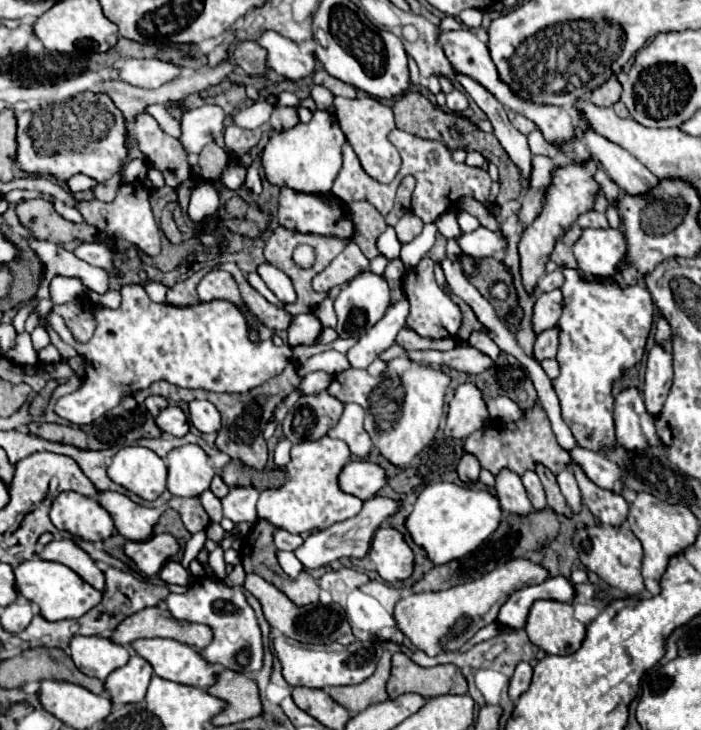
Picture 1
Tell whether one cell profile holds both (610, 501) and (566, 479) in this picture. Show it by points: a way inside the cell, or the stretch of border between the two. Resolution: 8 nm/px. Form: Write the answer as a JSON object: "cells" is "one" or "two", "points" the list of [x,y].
{"cells":"two","points":[[571,468],[572,472],[574,472],[575,474],[579,489],[581,490],[583,506]]}

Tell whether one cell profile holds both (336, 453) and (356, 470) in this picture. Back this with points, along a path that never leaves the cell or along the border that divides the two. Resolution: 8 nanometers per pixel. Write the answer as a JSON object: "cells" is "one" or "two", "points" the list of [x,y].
{"cells":"two","points":[[352,460],[339,475],[339,487],[342,487],[343,491],[351,495],[356,495],[364,502]]}

